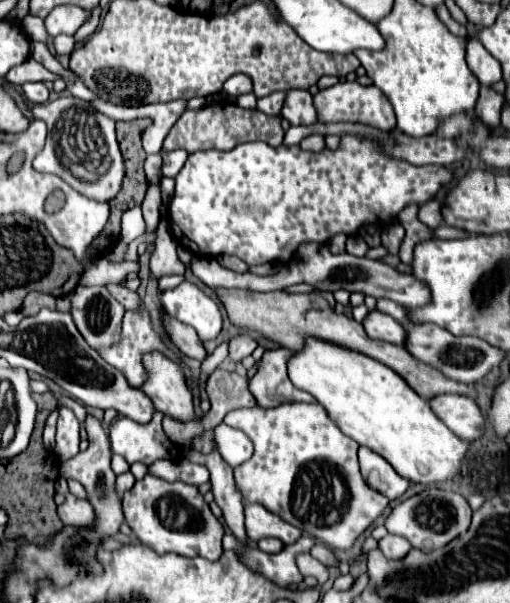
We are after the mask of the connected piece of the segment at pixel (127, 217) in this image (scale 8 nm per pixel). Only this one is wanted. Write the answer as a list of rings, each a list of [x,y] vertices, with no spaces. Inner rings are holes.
[[[133,207],[125,211],[123,215],[123,225],[121,225],[121,237],[129,243],[133,237],[139,237],[145,233],[145,219],[141,213],[141,207]]]

